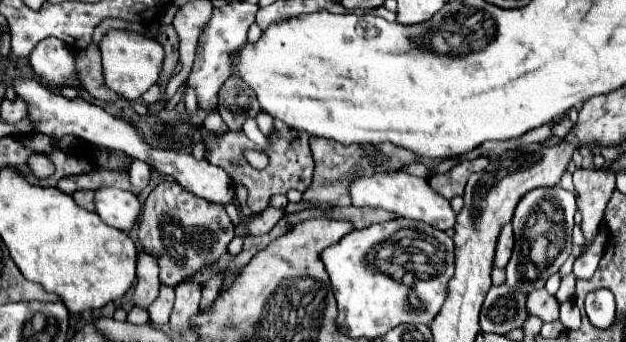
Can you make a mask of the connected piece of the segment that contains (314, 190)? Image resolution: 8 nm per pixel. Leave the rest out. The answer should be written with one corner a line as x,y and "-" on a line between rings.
311,138
311,152
315,160
315,174
313,174
313,184
303,192
303,200
311,204
331,204
331,206
349,206
351,198
347,194
347,186
355,174
375,174
383,170
399,170
403,164
413,162
417,156
411,154
409,150
403,150
391,142
383,144
351,144
343,146
335,140
325,140
325,138

